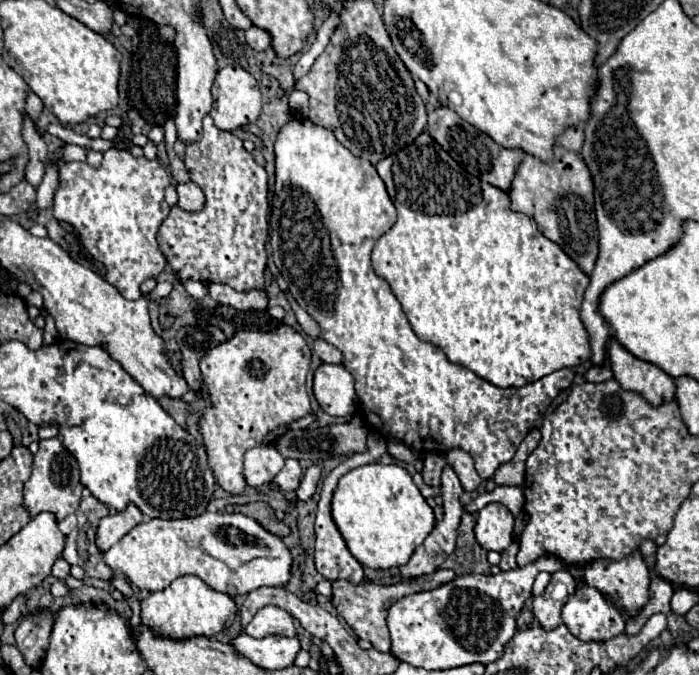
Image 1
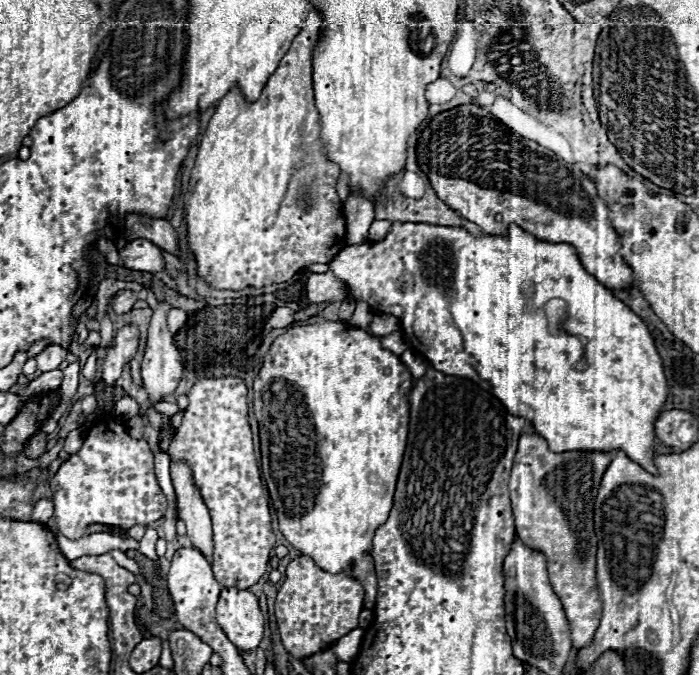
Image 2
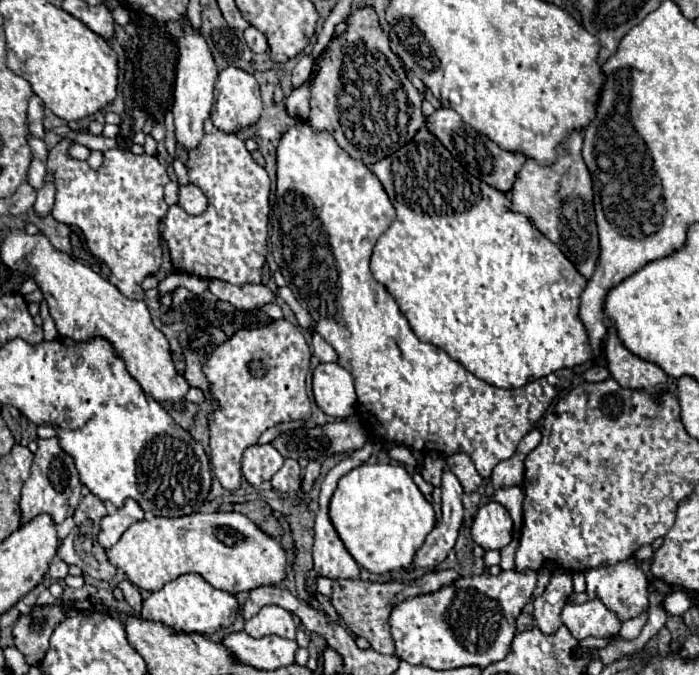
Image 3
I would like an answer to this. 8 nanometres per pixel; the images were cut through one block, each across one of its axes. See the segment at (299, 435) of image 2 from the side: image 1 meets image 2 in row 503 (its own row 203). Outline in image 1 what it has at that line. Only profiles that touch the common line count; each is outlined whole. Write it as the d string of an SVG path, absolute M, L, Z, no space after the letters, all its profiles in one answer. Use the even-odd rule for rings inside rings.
M292 118L278 130L274 154L276 184L270 212L274 264L286 280L294 300L318 322L322 338L344 354L342 366L356 382L358 408L366 426L384 438L392 436L418 450L448 452L452 448L462 448L474 458L480 478L492 478L502 464L512 460L536 418L546 412L558 392L572 386L574 372L562 368L522 388L498 388L468 368L448 362L438 346L422 342L414 334L390 284L372 268L370 254L376 240L396 222L396 208L374 164L354 156L336 140L332 130L316 126L308 118Z

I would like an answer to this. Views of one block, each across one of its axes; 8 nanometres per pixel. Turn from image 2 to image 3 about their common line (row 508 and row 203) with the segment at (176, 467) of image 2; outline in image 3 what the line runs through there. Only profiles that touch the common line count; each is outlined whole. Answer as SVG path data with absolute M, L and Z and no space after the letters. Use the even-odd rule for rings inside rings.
M186 184L186 186L180 186L180 202L178 204L188 214L202 214L208 206L208 200L198 186Z

